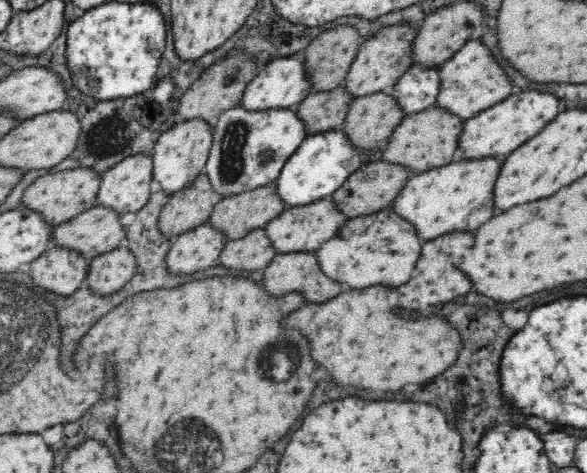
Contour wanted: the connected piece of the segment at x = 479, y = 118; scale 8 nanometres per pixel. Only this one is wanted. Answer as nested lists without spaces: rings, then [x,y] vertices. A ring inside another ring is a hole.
[[[522,91],[518,95],[510,95],[498,105],[474,115],[466,121],[464,133],[460,135],[460,151],[468,159],[480,159],[488,155],[508,155],[518,149],[530,137],[540,133],[556,115],[558,115],[558,97],[552,93],[538,91]]]

